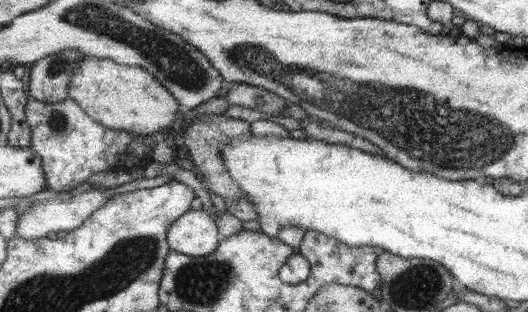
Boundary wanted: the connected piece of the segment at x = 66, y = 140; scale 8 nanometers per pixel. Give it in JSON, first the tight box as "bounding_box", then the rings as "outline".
{"bounding_box":[24,97,142,191],"outline":[[[28,97],[24,116],[31,133],[28,148],[38,154],[47,179],[47,190],[52,191],[74,190],[92,175],[106,169],[117,170],[116,166],[129,144],[136,136],[142,136],[108,129],[92,121],[70,97],[56,104]]]}

